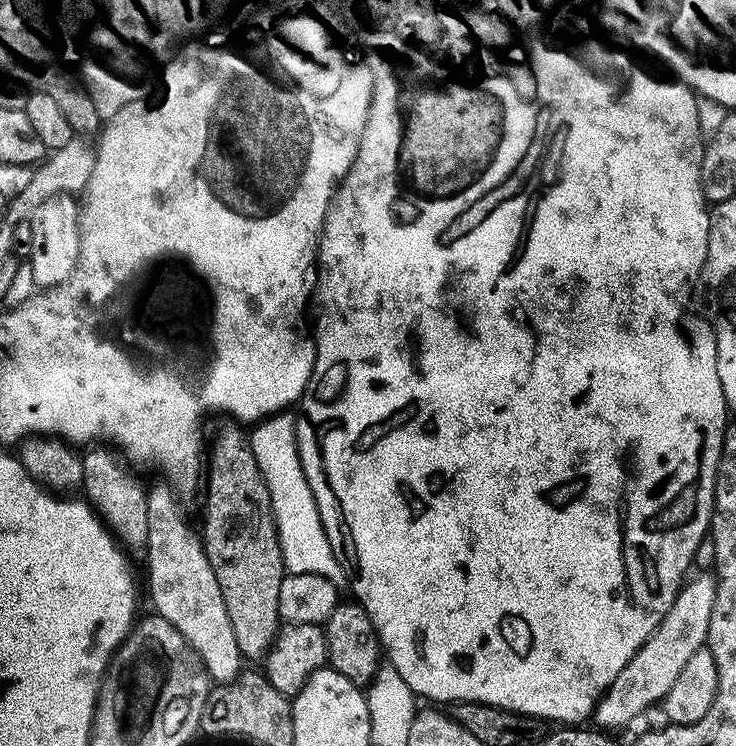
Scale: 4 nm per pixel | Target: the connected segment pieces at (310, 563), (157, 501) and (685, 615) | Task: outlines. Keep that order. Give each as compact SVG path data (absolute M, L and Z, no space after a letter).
M288 410L267 416L251 429L250 443L254 462L258 462L258 470L262 470L262 478L266 478L266 486L270 490L285 573L322 574L322 578L329 580L337 590L343 589L348 575L342 570L338 558L334 558L334 550L330 550L310 482L306 482L306 474L302 470L296 441L296 416Z
M159 483L148 488L148 596L156 607L155 615L174 625L202 658L209 681L231 684L242 671L242 657L234 639L234 626L230 626L230 614L226 614L226 602L222 602L218 578L210 570L201 533L192 529L180 505L181 497L171 484Z
M711 571L694 576L681 587L680 593L674 598L674 606L666 610L666 618L658 622L654 634L650 634L634 658L622 666L622 674L614 678L612 685L596 703L594 721L597 729L624 728L631 720L638 719L651 704L659 705L670 686L674 686L678 674L682 674L687 660L705 647L710 630L710 610L714 606L716 577Z

